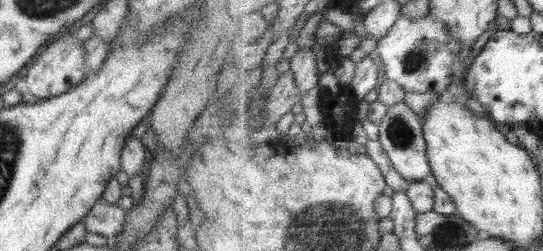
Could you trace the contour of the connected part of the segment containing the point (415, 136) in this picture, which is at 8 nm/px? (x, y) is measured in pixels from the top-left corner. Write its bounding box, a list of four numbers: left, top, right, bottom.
[379,102,433,183]

